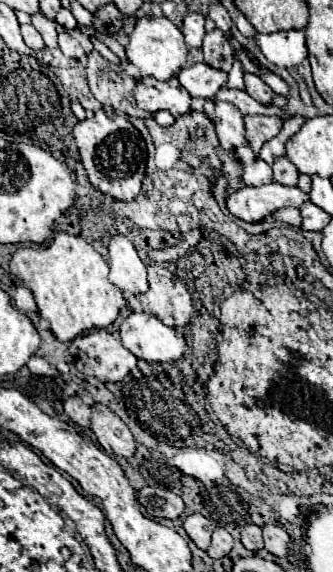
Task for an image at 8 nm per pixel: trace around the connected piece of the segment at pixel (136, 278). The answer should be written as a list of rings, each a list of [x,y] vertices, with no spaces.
[[[114,236],[108,246],[110,282],[128,294],[142,294],[148,290],[146,266],[136,254],[132,242],[124,236]]]

